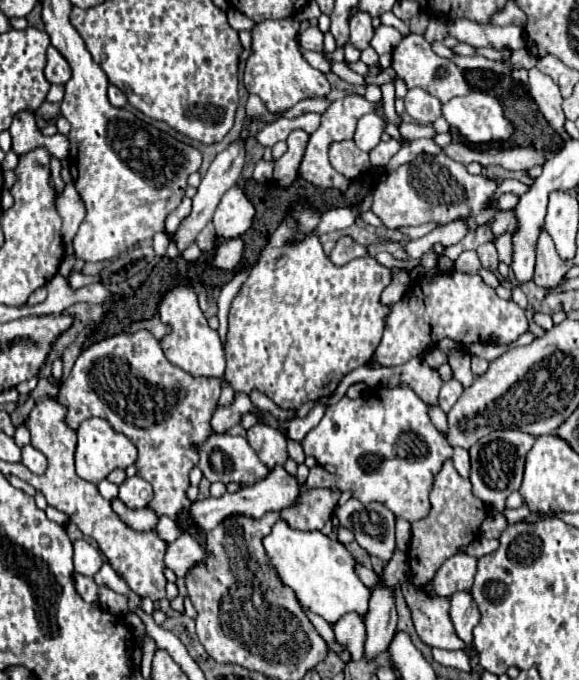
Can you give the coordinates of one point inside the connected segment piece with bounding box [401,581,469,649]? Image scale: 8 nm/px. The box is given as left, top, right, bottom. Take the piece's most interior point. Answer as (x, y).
(431, 615)

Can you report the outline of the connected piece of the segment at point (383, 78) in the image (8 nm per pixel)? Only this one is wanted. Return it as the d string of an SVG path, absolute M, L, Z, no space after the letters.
M388 67L385 70L381 70L376 76L365 76L365 82L369 84L382 85L388 82L394 82L396 79L396 73L392 67Z

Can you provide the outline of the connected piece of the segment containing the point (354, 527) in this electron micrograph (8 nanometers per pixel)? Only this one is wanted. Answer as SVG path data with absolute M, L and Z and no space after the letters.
M349 499L345 505L335 507L341 527L353 531L355 541L369 553L385 563L391 561L395 551L395 517L377 503L361 503Z

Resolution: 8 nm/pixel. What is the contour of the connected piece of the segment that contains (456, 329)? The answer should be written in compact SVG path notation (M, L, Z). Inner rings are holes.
M451 271L449 275L437 273L435 277L421 277L419 287L413 281L409 291L409 297L395 303L385 317L383 339L375 349L375 361L379 365L395 367L407 363L413 357L423 357L425 347L431 349L445 337L465 345L509 345L517 341L529 327L525 311L517 303L497 297L495 289L485 285L481 275L459 271Z

